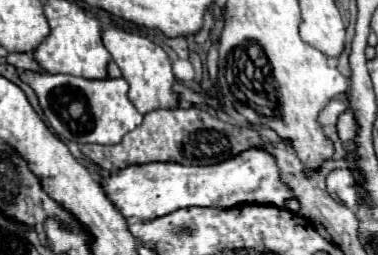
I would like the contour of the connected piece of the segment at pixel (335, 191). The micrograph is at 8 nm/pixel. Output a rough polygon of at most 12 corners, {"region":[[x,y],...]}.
{"region":[[349,168],[327,176],[327,190],[357,208],[357,182]]}

